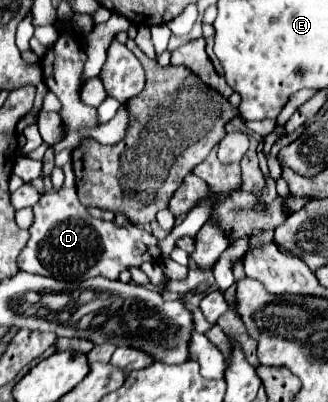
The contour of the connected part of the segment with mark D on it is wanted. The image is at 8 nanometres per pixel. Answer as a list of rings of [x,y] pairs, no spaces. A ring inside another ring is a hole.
[[[72,163],[64,165],[62,170],[65,174],[63,188],[43,194],[33,206],[35,222],[29,228],[31,238],[19,254],[19,270],[39,276],[53,276],[55,280],[63,282],[95,276],[117,280],[119,272],[123,270],[141,266],[143,262],[159,262],[159,240],[153,234],[139,230],[133,224],[115,226],[113,222],[93,218],[77,198]]]

